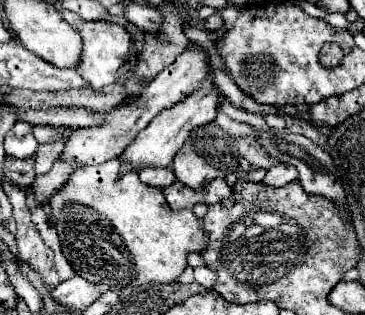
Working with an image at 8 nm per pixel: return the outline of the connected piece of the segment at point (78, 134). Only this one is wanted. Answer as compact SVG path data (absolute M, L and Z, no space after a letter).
M190 46L188 50L184 50L174 64L166 66L140 94L134 102L126 102L116 106L112 112L106 114L104 122L100 122L98 126L92 128L78 128L74 130L66 144L64 150L58 156L58 164L54 164L44 176L36 176L32 182L32 192L34 198L40 206L46 206L50 202L50 198L70 180L70 174L76 170L76 166L96 166L96 164L104 164L112 158L118 158L126 146L136 138L136 134L140 130L144 130L150 120L160 114L166 108L172 108L174 104L178 104L182 98L190 96L194 90L200 88L202 80L208 76L208 54L198 48L198 46Z

